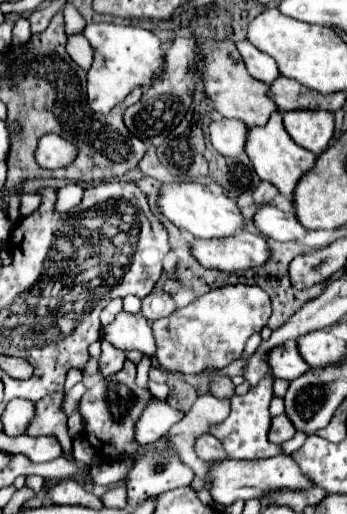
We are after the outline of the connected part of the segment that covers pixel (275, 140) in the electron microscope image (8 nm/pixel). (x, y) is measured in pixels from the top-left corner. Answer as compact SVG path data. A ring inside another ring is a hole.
M275 111L271 113L267 125L263 127L249 127L247 129L247 141L245 141L245 153L247 157L251 159L253 167L255 167L255 173L263 179L263 181L269 181L273 185L277 185L279 193L283 193L289 201L291 195L293 195L293 189L295 189L295 183L299 181L299 177L309 171L313 165L315 165L315 159L317 155L315 153L309 153L307 149L295 145L295 141L291 141L289 133L285 131L283 127L283 113L281 111Z

